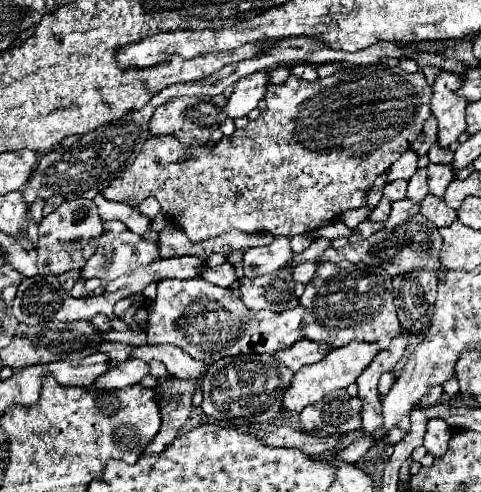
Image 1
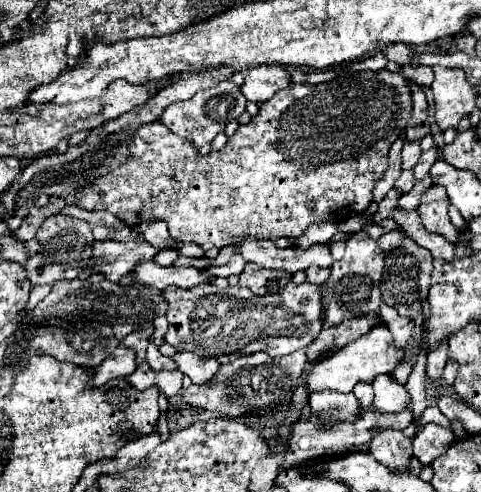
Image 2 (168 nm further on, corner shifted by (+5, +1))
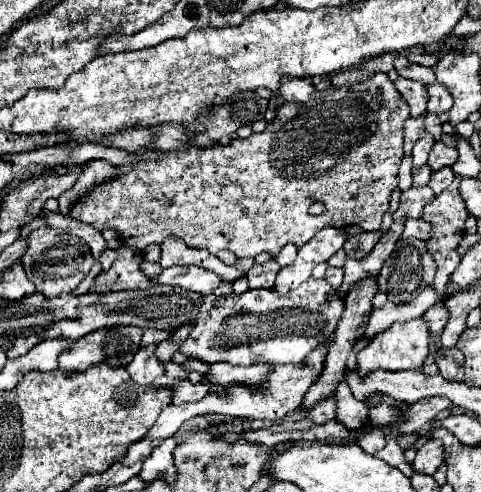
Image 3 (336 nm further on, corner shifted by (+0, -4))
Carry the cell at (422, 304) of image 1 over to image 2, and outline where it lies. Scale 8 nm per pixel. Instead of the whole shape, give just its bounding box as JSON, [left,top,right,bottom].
[380,236,432,306]

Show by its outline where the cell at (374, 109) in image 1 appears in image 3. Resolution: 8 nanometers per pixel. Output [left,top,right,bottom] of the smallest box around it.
[69,73,409,259]

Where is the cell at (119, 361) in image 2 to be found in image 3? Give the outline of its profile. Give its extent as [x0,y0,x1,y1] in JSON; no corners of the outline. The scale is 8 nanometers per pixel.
[125,345,163,385]

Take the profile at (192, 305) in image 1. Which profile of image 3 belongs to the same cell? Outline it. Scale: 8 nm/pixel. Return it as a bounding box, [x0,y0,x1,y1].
[179,279,343,365]

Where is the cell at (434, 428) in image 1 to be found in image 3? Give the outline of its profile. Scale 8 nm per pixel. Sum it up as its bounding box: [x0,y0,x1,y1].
[413,439,443,475]

